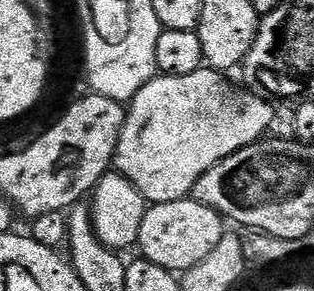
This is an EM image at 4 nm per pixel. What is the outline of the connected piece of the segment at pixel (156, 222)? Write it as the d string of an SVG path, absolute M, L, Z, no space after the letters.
M184 199L152 204L145 211L145 219L141 219L137 249L143 252L140 253L142 260L157 263L157 267L165 267L173 274L182 275L197 267L201 259L212 253L213 247L221 243L224 232L223 214L213 207L205 207L205 203L200 201Z

